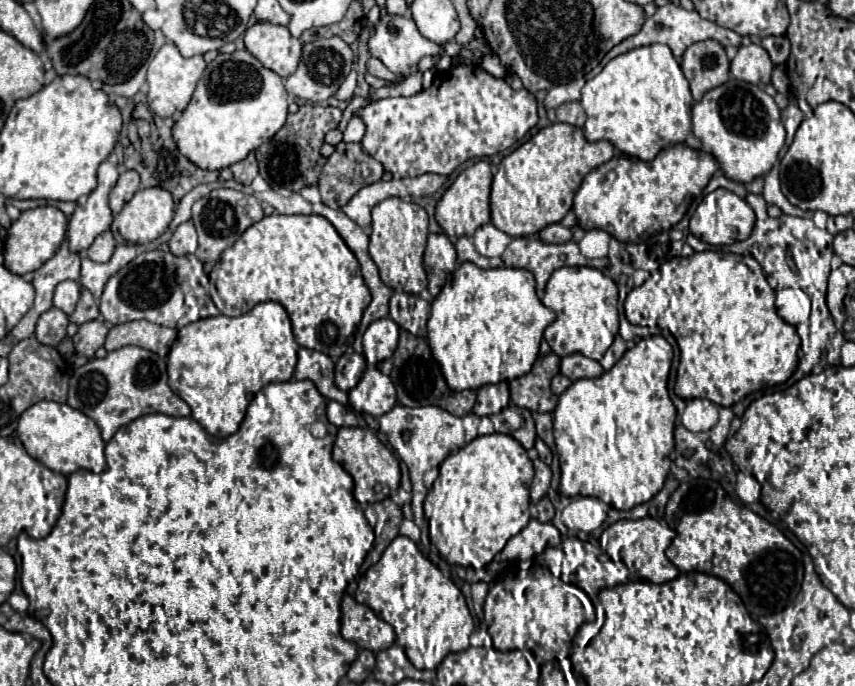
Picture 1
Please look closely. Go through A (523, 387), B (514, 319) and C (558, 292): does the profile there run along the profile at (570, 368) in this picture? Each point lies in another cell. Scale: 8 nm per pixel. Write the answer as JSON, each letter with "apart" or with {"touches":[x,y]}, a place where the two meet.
{"A":{"touches":[559,364]},"B":"apart","C":{"touches":[581,355]}}

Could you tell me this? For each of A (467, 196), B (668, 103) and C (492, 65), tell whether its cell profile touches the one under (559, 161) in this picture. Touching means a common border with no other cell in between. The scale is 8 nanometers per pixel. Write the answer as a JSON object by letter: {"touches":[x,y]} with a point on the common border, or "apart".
{"A":{"touches":[490,195]},"B":{"touches":[598,140]},"C":"apart"}

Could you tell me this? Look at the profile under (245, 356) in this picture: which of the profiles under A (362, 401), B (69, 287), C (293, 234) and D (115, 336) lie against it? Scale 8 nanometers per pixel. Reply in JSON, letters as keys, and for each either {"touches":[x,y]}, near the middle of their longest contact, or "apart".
{"A":"apart","B":"apart","C":{"touches":[266,301]},"D":{"touches":[171,344]}}

